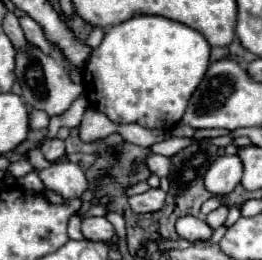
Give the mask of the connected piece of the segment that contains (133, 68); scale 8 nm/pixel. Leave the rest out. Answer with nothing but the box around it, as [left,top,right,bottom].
[83,16,209,132]

